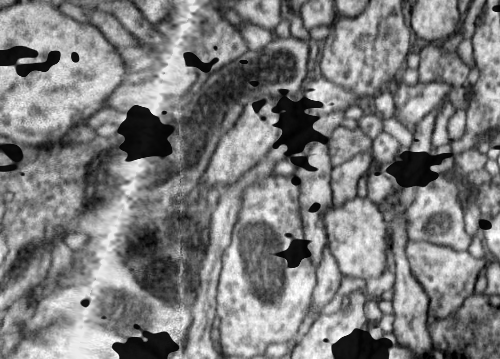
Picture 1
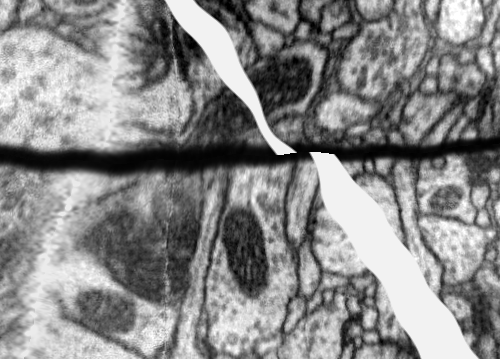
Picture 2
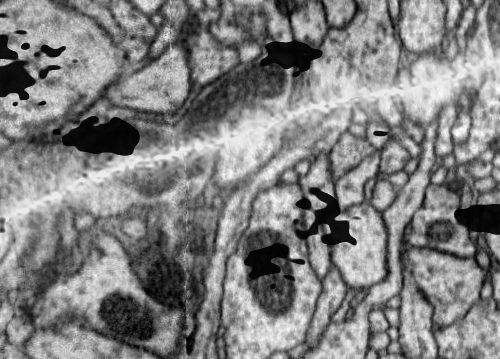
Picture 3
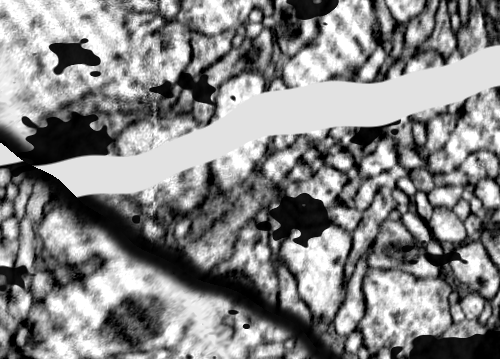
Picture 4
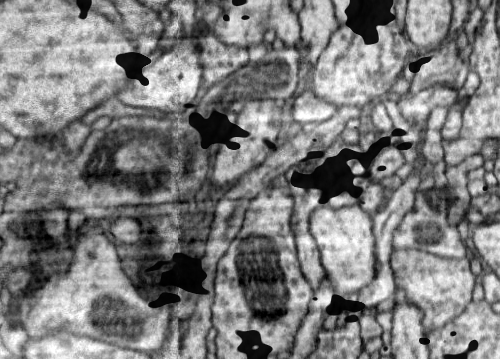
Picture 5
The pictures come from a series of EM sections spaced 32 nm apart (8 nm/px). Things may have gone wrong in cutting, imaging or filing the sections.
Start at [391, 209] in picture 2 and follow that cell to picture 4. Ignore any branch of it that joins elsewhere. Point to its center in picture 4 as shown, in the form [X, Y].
[321, 254]

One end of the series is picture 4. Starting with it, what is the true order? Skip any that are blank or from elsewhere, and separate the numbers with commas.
4, 5, 3, 1, 2

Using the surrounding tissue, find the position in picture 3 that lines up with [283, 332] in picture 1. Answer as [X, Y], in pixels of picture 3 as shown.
[289, 339]

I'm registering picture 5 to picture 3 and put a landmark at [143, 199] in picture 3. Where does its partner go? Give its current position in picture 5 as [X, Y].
[135, 203]

